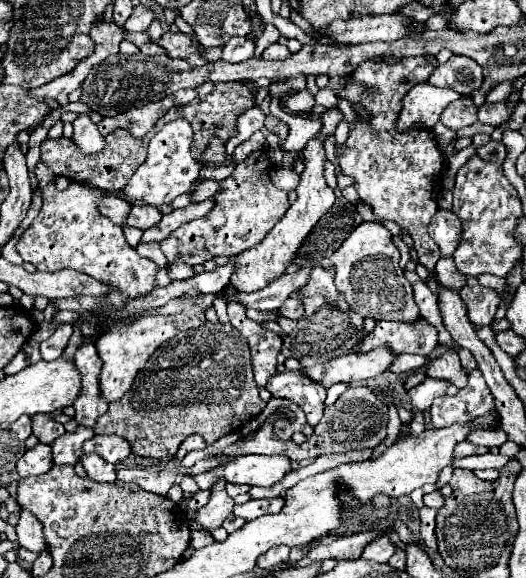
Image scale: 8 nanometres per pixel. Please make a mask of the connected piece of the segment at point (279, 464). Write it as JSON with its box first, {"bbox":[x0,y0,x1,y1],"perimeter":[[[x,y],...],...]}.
{"bbox":[194,455,292,489],"perimeter":[[[244,455],[226,467],[218,467],[214,471],[194,475],[194,481],[200,489],[210,489],[216,479],[226,479],[228,483],[246,483],[258,487],[270,487],[286,473],[292,471],[292,461],[286,455]]]}

